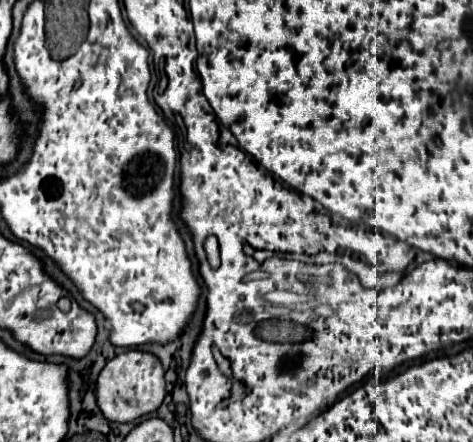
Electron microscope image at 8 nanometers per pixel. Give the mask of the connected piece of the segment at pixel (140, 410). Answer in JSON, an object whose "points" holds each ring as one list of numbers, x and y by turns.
{"points":[[126,350,118,354,114,360,110,360,98,380,96,380,96,402,102,412,102,416,108,422,132,422,140,416,146,416,160,408,164,402,164,368,160,360,148,352,140,350]]}

